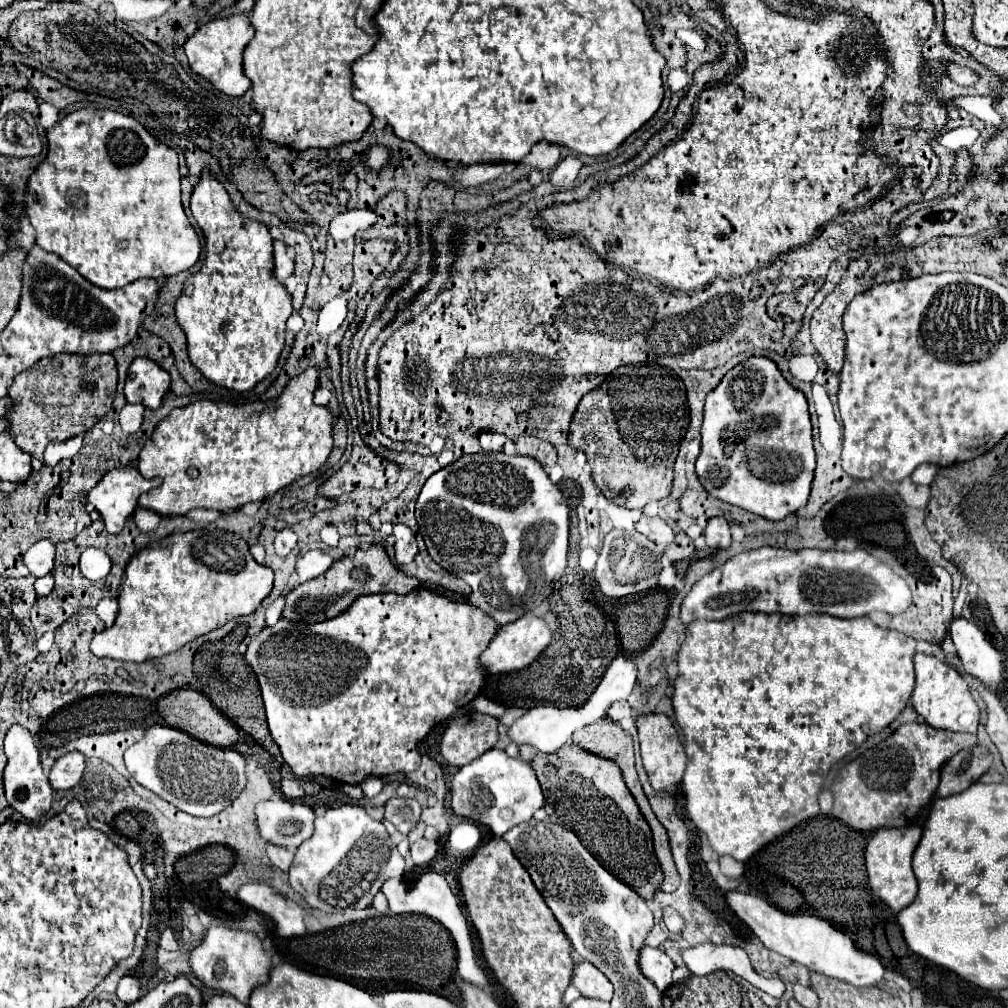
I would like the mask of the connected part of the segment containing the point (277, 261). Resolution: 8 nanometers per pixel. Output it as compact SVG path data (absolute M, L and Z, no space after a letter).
M274 241L274 275L280 281L286 281L288 275L294 271L294 261L286 253L286 245L282 241Z

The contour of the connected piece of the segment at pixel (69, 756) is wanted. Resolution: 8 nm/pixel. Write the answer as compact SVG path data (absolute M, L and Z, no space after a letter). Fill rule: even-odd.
M72 751L62 755L54 763L50 771L50 783L54 791L66 791L72 789L82 779L82 773L84 773L84 755Z

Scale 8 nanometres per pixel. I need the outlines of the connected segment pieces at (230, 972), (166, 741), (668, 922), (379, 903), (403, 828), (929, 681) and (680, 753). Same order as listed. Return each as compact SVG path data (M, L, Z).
M212 925L206 931L204 941L190 953L190 971L194 977L206 987L232 995L242 1003L248 1003L254 987L268 981L270 967L270 955L262 949L262 941L254 933L234 931L224 925Z
M152 725L142 741L134 743L124 753L124 761L130 775L142 787L150 789L180 811L196 817L212 817L220 813L240 795L246 785L246 761L238 751L206 745L168 725Z
M666 907L666 909L664 909L662 919L664 919L664 925L668 927L668 931L672 931L672 933L682 933L684 927L686 927L682 915L680 915L676 909L672 909L672 907Z
M378 892L374 896L372 901L372 907L377 916L385 916L391 914L388 901L382 892Z
M394 797L386 803L386 813L384 819L388 817L390 823L396 825L396 829L404 835L407 835L416 823L420 821L420 803L416 799L400 799Z
M918 653L914 657L914 669L916 669L916 687L912 693L912 703L916 713L924 717L926 725L946 731L976 733L980 715L978 715L978 705L972 699L966 681L950 665L924 653Z
M638 713L636 727L638 727L642 763L644 763L644 769L648 773L650 785L656 791L666 791L670 787L676 787L682 781L684 769L686 769L686 753L684 753L684 747L676 735L672 721L662 713L648 713L648 715Z

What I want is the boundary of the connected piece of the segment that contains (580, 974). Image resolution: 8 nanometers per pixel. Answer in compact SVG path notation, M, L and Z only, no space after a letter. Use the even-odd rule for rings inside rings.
M588 961L576 965L572 983L580 989L580 993L584 997L602 999L602 1001L610 1001L612 999L612 983L608 981L608 977L600 969L596 969Z

